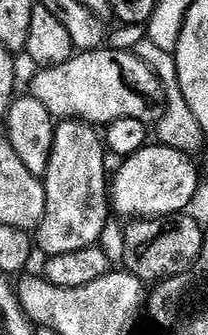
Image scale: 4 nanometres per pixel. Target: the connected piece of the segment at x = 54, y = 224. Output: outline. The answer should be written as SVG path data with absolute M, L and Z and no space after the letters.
M64 119L55 126L50 165L42 181L47 201L44 203L44 215L34 231L34 241L39 252L41 249L45 255L65 255L77 252L78 249L97 246L101 242L100 237L108 223L108 211L110 215L104 155L106 156L106 137L95 126L77 119Z

